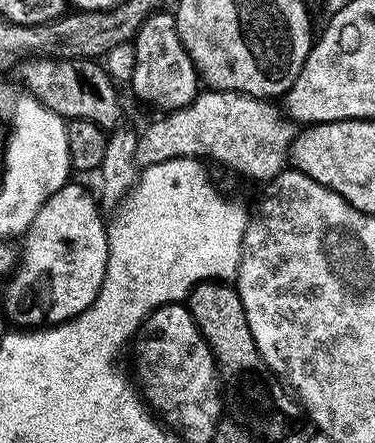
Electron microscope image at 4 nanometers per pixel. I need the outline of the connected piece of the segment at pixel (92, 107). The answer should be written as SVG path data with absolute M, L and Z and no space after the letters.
M34 56L21 59L18 65L20 65L20 80L25 84L21 85L26 89L28 95L34 97L38 102L42 102L42 106L46 106L46 110L64 117L65 121L85 120L97 124L105 130L112 130L121 123L120 100L116 97L118 88L108 77L103 63L97 62L95 59L64 60Z

